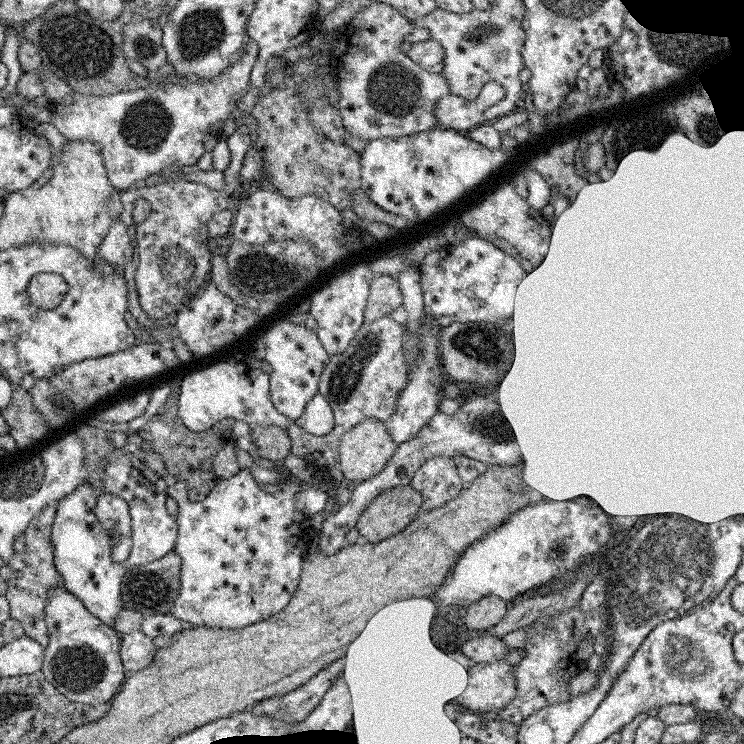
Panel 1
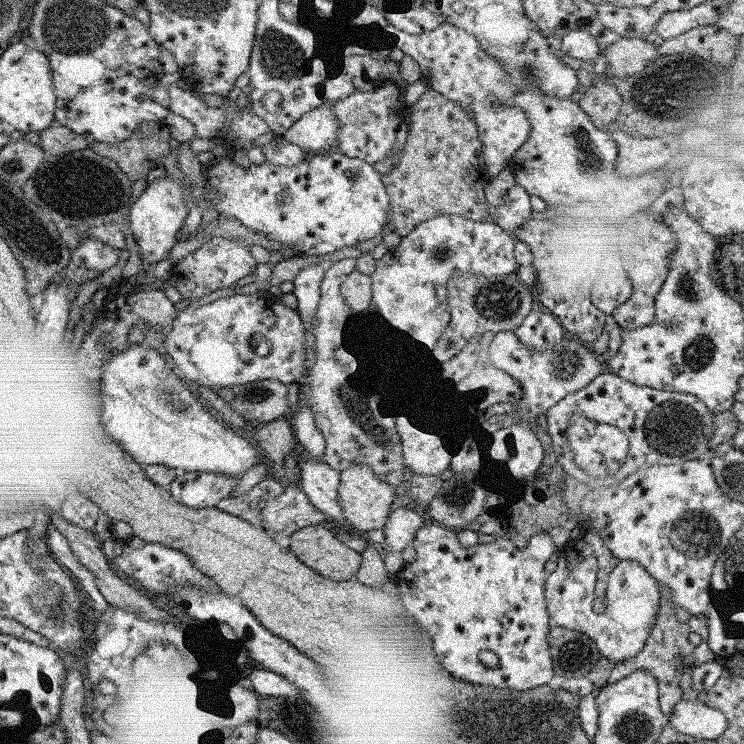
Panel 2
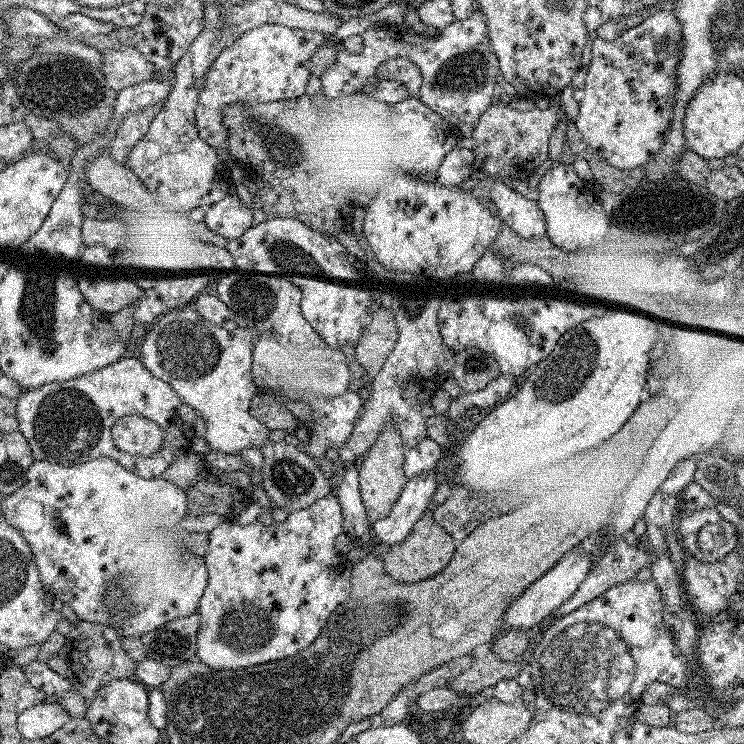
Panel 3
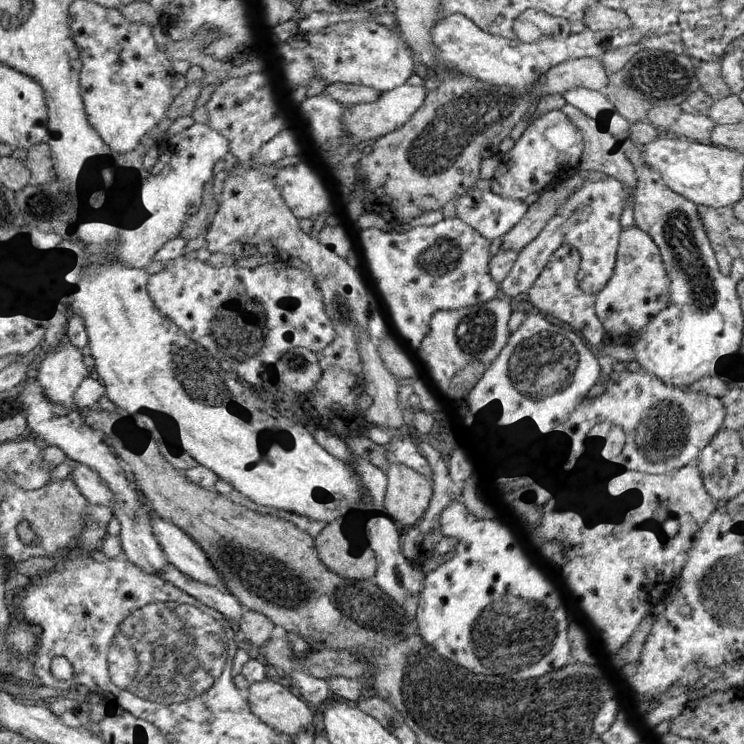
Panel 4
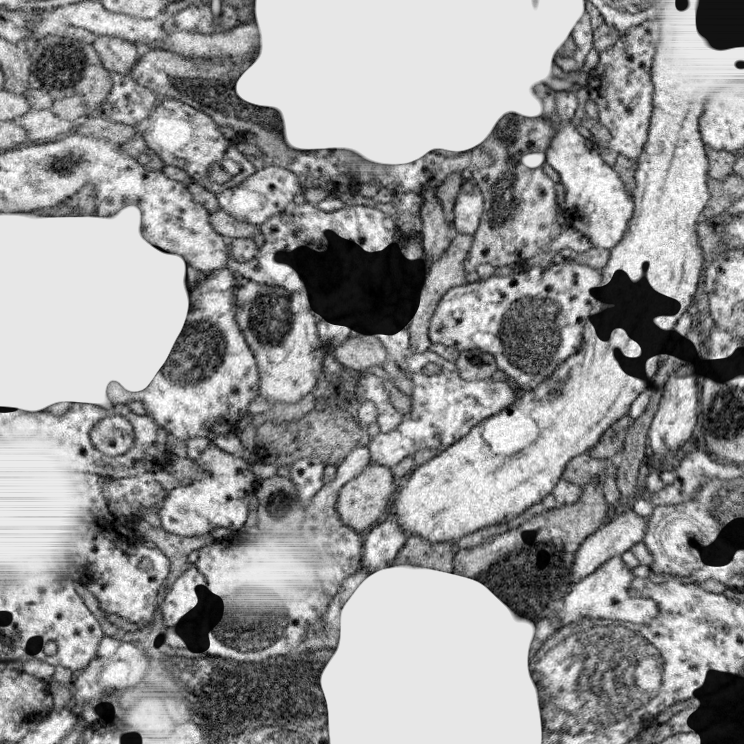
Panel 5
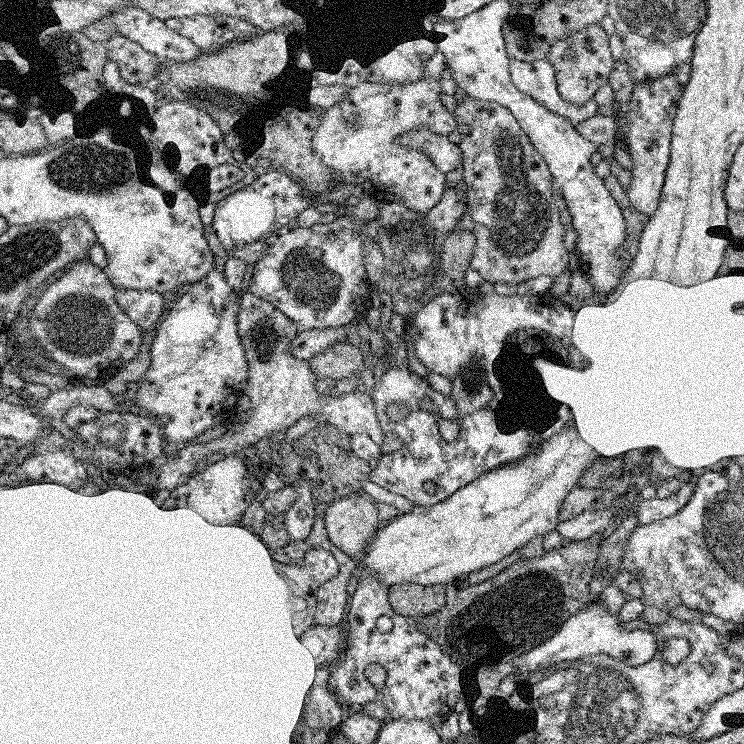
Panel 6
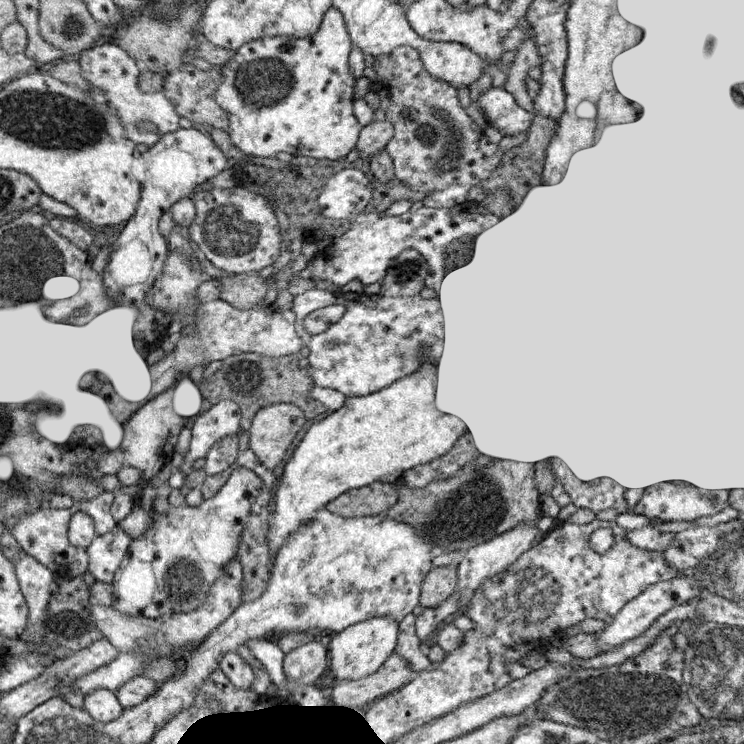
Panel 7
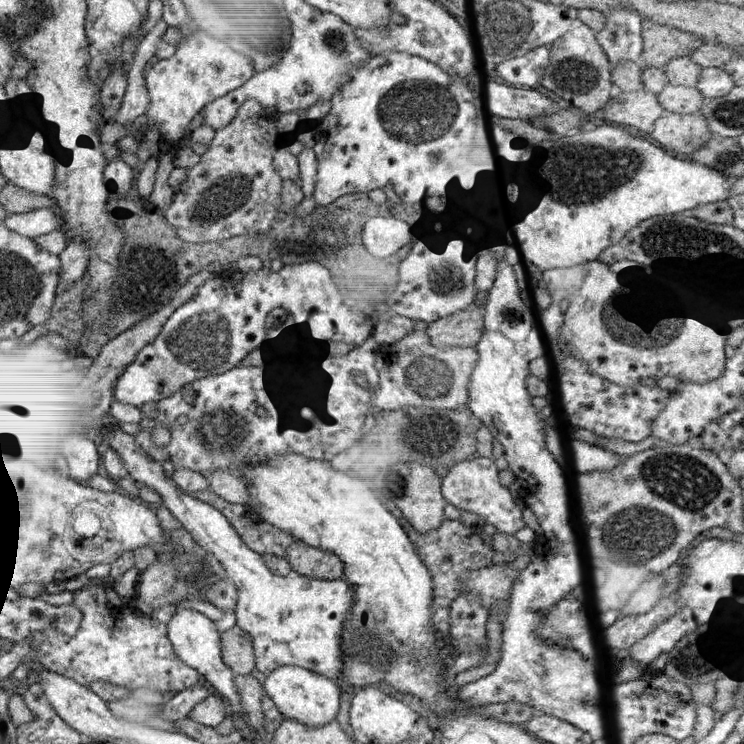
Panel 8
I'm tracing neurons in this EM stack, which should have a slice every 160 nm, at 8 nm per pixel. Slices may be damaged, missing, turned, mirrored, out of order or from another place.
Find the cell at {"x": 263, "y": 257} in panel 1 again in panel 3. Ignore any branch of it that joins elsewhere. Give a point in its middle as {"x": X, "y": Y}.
{"x": 260, "y": 302}

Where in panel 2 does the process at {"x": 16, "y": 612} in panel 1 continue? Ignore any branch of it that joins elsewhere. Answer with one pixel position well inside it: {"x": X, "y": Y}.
{"x": 666, "y": 654}

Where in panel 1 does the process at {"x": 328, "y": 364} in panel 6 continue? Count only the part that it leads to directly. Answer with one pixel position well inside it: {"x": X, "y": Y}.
{"x": 386, "y": 294}

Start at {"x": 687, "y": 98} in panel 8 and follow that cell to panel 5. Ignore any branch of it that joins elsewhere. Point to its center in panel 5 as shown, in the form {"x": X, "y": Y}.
{"x": 4, "y": 106}

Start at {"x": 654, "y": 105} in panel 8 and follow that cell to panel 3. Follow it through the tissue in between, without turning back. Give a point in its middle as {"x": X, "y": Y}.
{"x": 11, "y": 142}

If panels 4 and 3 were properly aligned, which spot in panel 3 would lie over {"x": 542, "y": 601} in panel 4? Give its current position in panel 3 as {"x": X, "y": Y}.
{"x": 221, "y": 595}

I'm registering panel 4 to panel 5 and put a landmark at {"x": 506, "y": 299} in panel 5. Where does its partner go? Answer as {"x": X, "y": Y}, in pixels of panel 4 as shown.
{"x": 259, "y": 284}

